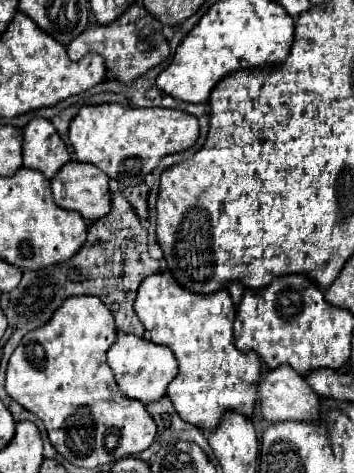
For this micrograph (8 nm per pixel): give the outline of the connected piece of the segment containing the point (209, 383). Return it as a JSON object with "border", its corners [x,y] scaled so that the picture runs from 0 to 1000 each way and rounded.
{"border":[[[444,575],[404,588],[381,630],[381,660],[421,719],[466,727],[506,761],[506,791],[483,803],[472,837],[506,879],[562,905],[607,905],[636,867],[715,875],[737,761],[715,740],[675,740],[658,723],[664,643],[636,609],[596,622],[545,622],[477,579]]]}

